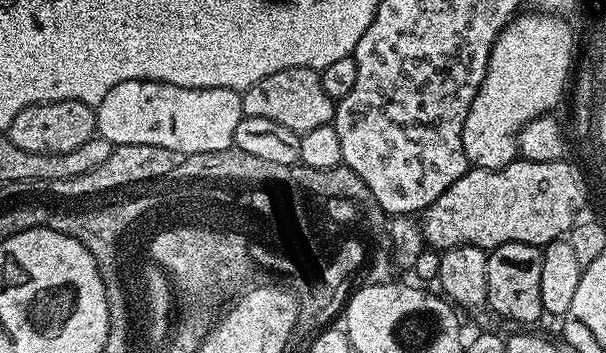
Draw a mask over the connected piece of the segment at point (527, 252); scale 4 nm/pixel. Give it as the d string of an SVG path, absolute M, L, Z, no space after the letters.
M505 242L501 246L487 252L487 302L486 307L492 308L499 316L509 320L517 320L521 326L535 326L539 319L544 319L545 313L541 306L541 262L543 248L538 244L525 242Z

